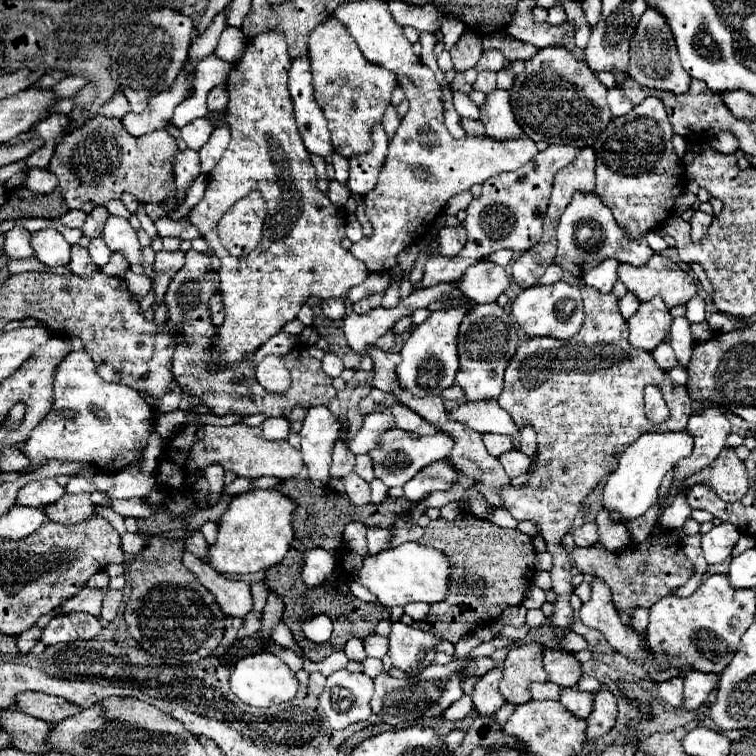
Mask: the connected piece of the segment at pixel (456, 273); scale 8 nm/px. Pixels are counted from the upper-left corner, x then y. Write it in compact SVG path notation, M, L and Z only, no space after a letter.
M549 145L537 155L537 161L531 161L517 171L499 173L487 179L487 183L483 183L481 195L471 201L465 211L465 229L469 229L469 237L463 251L451 259L437 257L439 281L457 281L467 271L467 267L499 249L513 249L521 253L525 247L535 245L541 239L541 219L549 205L553 175L571 163L577 153L579 149L573 145Z

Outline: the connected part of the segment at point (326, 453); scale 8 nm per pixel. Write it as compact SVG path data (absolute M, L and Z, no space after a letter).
M323 405L311 407L307 411L307 417L303 419L303 429L299 433L303 461L309 469L311 483L317 487L325 485L329 479L331 453L333 453L333 445L339 429L341 429L341 423Z

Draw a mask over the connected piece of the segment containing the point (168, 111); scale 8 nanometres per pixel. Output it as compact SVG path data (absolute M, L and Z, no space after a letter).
M183 71L171 91L159 93L151 97L149 105L143 113L127 113L121 123L133 137L141 137L155 129L163 129L163 123L169 123L173 117L173 109L187 97L187 79L183 79Z

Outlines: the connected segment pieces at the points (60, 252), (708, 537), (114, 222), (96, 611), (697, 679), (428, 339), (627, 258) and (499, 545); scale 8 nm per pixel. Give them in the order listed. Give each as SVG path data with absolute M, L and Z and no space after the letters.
M55 229L33 233L31 245L35 247L37 259L49 267L65 267L71 261L71 243L67 243Z
M721 523L713 527L709 533L701 535L701 547L707 563L721 563L729 557L733 545L739 539L739 529L731 523Z
M109 215L101 237L105 239L105 243L107 243L107 247L111 251L121 251L129 259L131 265L137 265L137 263L141 265L143 263L141 245L137 241L137 233L129 225L127 219L117 217L117 215Z
M83 587L83 591L79 591L77 595L73 595L71 599L63 601L63 613L71 613L71 611L85 611L89 615L101 617L101 603L105 597L107 589L95 589L95 587Z
M687 671L683 675L685 691L683 691L683 709L697 709L703 701L707 701L709 691L717 685L719 675L707 675L701 671Z
M439 309L433 311L421 325L411 329L409 339L401 349L401 363L395 367L401 391L411 391L413 397L437 397L443 389L455 383L455 373L459 369L457 357L457 333L459 323L467 309Z
M577 191L573 195L569 207L561 215L561 221L557 227L557 241L559 241L559 249L557 249L555 263L575 277L583 277L587 269L591 269L595 263L601 263L607 257L639 267L639 265L645 265L653 255L645 239L631 239L619 229L613 217L613 211L601 201L597 193Z
M467 511L453 521L445 521L441 517L431 521L419 543L443 551L451 561L453 571L447 599L433 603L429 615L419 623L419 627L437 631L451 643L473 633L479 625L495 621L505 607L519 605L529 587L529 577L533 577L535 571L535 547L529 535L519 529L501 529Z

